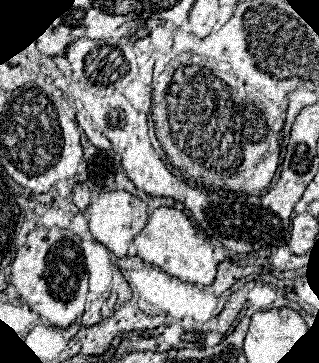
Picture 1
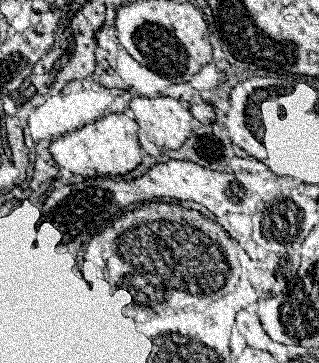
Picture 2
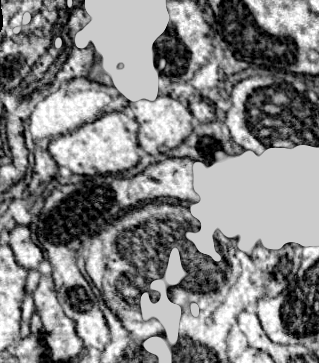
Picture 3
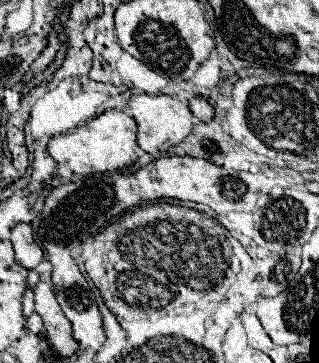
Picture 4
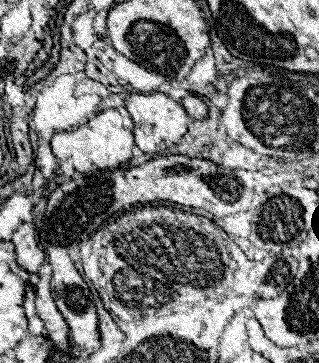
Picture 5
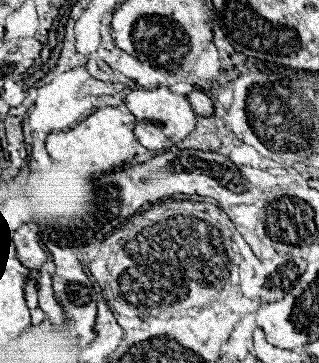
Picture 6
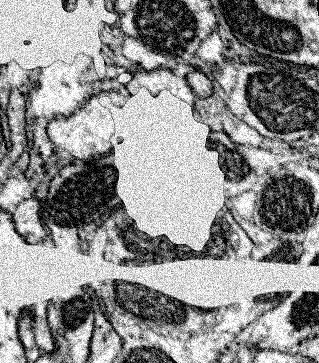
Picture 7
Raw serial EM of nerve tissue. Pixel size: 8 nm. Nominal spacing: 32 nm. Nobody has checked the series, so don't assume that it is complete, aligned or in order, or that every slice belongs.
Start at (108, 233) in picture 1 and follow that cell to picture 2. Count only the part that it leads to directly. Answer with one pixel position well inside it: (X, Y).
(164, 125)

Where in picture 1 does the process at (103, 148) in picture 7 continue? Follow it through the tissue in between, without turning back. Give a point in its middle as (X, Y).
(170, 240)

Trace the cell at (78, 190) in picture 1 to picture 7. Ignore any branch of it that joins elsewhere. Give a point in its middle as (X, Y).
(202, 85)

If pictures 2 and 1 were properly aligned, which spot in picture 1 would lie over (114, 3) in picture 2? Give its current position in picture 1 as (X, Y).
(61, 337)

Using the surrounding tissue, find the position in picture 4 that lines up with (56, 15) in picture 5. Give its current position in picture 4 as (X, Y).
(60, 13)

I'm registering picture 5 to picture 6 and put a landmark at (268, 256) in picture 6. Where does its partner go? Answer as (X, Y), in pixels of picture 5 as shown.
(260, 257)

